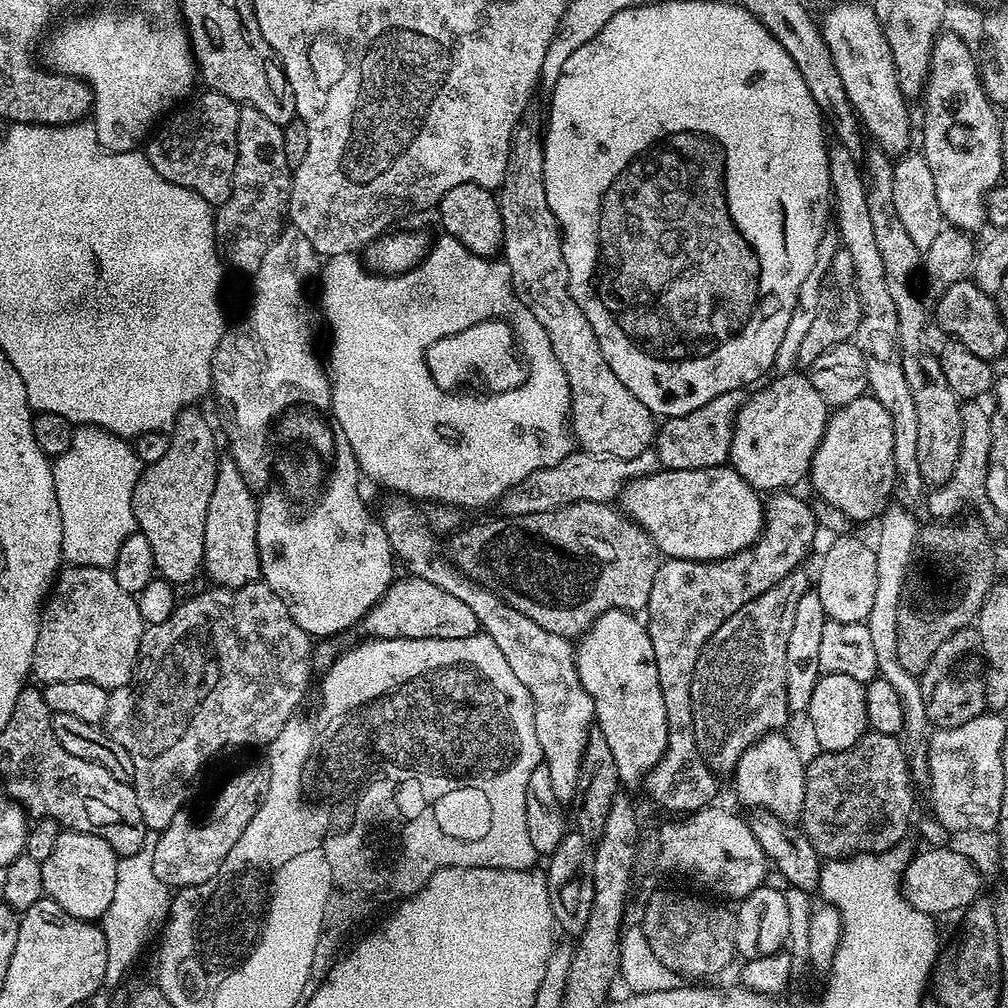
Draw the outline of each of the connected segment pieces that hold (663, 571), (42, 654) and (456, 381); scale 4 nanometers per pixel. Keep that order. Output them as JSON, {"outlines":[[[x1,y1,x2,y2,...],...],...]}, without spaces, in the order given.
{"outlines":[[[781,490,767,497,764,504,764,528,760,532,760,536,746,550,742,550,733,556,727,556,724,560,673,560,671,558,661,559,658,566,658,574,654,574,654,586,650,586,650,598,648,599,648,607,646,609,646,627,650,634,650,642,654,646,654,658,658,662,658,682,662,686,662,702,666,702,666,718,668,719,668,745,658,763,654,766,654,770,650,770,648,775,644,777,642,785,643,791,648,791,648,796,660,808,665,808,668,812,676,812,672,814,691,814,699,812,701,808,707,808,713,803,712,800,716,796,716,780,717,773,708,769,708,763,704,761,704,757,700,755,698,746,694,742,694,726,692,725,692,711,690,710,690,682,694,674,694,662,698,662,698,654,702,650,702,646,710,638,710,634,714,634,714,630,718,630,718,626,722,626,722,622,726,622,726,618,730,618,730,614,734,614,734,610,742,610,742,606,746,606,746,602,750,602,754,598,758,598,758,594,766,594,766,590,770,590,770,586,774,586,778,582,782,582,782,578,786,578,786,574,797,571,801,567,800,564,808,556,808,551,812,548,812,543,816,540,816,532,818,533,818,525,811,505,805,500,799,500,798,497,792,496,791,491]],[[81,564,61,567,40,613,31,675,37,676,41,685,85,680,109,690,122,686,132,677,145,627,137,597,122,590,109,569]],[[504,318,483,320,480,324,469,324,437,335,428,347,424,361,434,382,445,390,459,389,459,384,477,376,484,380,489,393,505,392,517,388,526,375,526,365,518,351,516,337,512,335,512,326]]]}

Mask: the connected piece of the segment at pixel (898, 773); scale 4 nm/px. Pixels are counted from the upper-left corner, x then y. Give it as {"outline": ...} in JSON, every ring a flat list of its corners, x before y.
{"outline":[[873,735,872,748,857,746,841,752,821,751,820,756,807,761,804,769,806,794,798,821,810,838,814,850,825,861,843,860,862,852,889,852,905,843,908,823,912,820,912,778,908,770,908,756,895,736]]}

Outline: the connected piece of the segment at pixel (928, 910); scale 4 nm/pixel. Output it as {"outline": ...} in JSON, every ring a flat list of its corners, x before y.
{"outline":[[928,846,925,852,920,852,911,857,908,865,904,868,904,878,902,881,902,891,908,900,908,905,925,912,927,916,940,918,943,912,956,912,967,909,969,904,981,895,980,892,980,872,972,865,972,860,968,856,963,856,960,852,955,852,952,848,936,848,940,846]]}

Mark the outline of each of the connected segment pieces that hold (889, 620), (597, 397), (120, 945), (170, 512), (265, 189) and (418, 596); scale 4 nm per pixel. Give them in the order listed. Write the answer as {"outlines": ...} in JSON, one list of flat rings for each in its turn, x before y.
{"outlines":[[[889,505,881,513,878,520,880,532,878,542,874,544,877,558,878,586,875,587,874,604,867,618,870,639,874,642,874,658,879,675,898,693,902,698,902,710,904,711,904,732,912,735,914,739,923,741,929,735,930,725,926,718,926,706,922,702,922,690,917,677,910,674,910,670,902,667,898,662,898,610,902,598,902,586,905,585,909,562,913,556,913,546,916,544,918,523,915,518,905,509,905,505]],[[525,119,520,127,516,129,516,134,512,138,512,149,510,150,510,158,506,166,504,181,501,182,498,189,498,199,502,226,504,227,502,259,505,264,510,266,512,289,515,290,516,297,528,307,530,314,534,314,534,318,538,318,542,330,546,330,546,335,550,338,550,346,554,346,554,354,558,354,558,362,562,362,562,370,566,370,566,382,570,382,570,394,572,395,570,431,574,437,575,443,579,445,583,451,594,454,595,456,613,456,614,458,622,458,623,460,626,458,634,458,638,454,649,451,654,444,654,437,658,427,657,421,654,419,652,412,646,410,646,406,642,406,642,402,638,402,638,398,634,398,634,394,630,394,630,390,626,390,626,386,622,386,622,382,618,382,618,374,614,374,614,370,610,370,606,358,602,358,602,350,598,346,598,338,594,338,594,330,590,330,590,322,586,322,586,314,582,314,578,302,574,302,572,291,568,289,568,271,566,270,566,262,564,261,564,251,560,245,562,239,560,225,557,224,556,215,552,213,550,206,546,202,546,186,544,185,544,141,542,139,542,124,539,119]],[[149,829,143,838,143,846,134,855,121,857,118,861,118,873,115,878,113,901,101,917,100,925,103,937,106,938,106,974,104,985,107,989,116,987,124,978,126,972,139,954,144,940,147,938,154,923,167,919,171,904,171,889,160,882,153,872,151,857,157,846,160,832]],[[195,407,184,409,179,416,176,417,176,423,170,429,168,441,170,442,170,450,166,450,163,458,158,458,158,462,147,465,141,471,138,482,134,486,134,494,132,495,132,509,134,510,134,518,136,519,136,527,140,533,146,538,146,542,150,542,150,551,154,554,154,566,156,567,159,579,168,581,173,586,179,584,188,584,196,575,201,575,204,567,204,539,206,538,206,509,210,506,210,498,214,498,214,482,218,482,218,470,220,469,221,453,216,453,216,436,218,440,218,432,211,428,204,421,204,416,200,412,196,412]],[[251,106,241,107,236,133,238,134,238,158,234,162,232,193,230,198,226,198,224,204,215,209,216,239,222,249,222,256,227,267,251,274,258,270,258,266,262,266,262,258,266,258,266,250,270,250,270,246,278,238,280,231,286,227,294,169,286,164,283,127,270,122,270,118,262,114,262,110,254,110]],[[411,574,405,580,393,579,386,594,373,608,365,614,362,621,363,635,378,640,390,638,434,638,435,640,454,640,468,642,475,632,481,631,478,618,474,618,474,610,454,598,454,594,446,594,446,590,438,590,434,582,426,582]]]}

